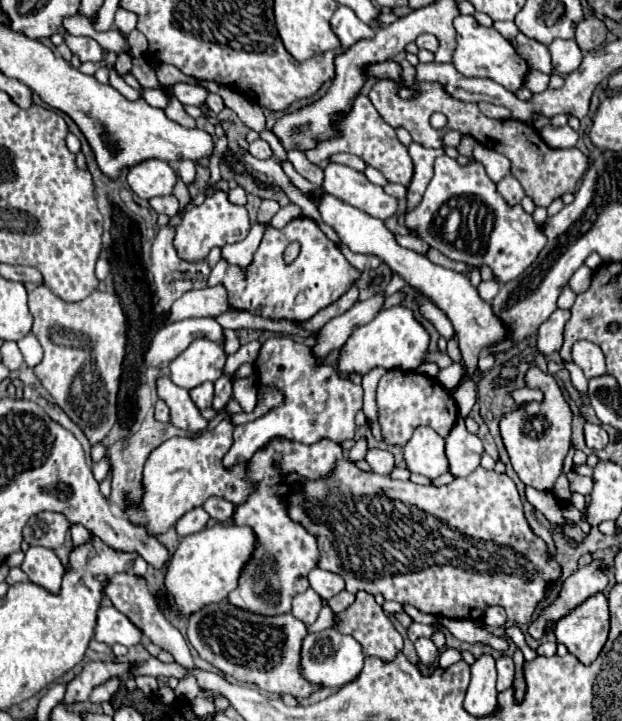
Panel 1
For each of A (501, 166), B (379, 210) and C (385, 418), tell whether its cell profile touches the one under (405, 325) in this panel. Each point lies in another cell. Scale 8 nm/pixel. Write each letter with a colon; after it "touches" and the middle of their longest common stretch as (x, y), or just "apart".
A: apart
B: apart
C: touches (401, 370)

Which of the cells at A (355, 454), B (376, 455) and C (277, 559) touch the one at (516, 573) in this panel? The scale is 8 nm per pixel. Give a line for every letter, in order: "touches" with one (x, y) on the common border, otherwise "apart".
A: touches (350, 459)
B: touches (379, 473)
C: touches (303, 525)

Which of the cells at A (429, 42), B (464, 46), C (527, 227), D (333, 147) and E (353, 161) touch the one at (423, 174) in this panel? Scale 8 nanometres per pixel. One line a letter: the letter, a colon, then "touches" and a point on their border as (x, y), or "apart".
A: apart
B: apart
C: touches (427, 184)
D: touches (413, 166)
E: apart

